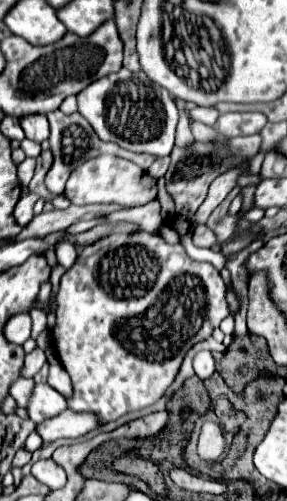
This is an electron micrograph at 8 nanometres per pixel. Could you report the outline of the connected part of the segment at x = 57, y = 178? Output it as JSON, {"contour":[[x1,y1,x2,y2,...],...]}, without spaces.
{"contour":[[54,110,54,112,48,112,46,116,48,116,48,122,50,122,50,150,52,150,54,162,52,162,52,168,46,174,44,184,54,196,64,194,64,186,66,186,66,180,68,180,70,172,76,166,80,166,82,162,86,162,88,158,94,158,94,156,100,156,100,154,114,154,114,156,132,160,134,164,142,166,142,170,148,170,150,164,156,160,156,156,152,156,152,154,134,154,130,150,122,150,120,146,114,146,114,142,102,142,98,138,98,134,94,134,94,128,78,112,66,116,60,110]]}

